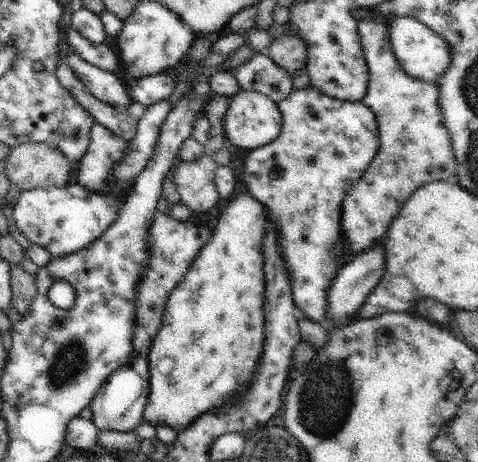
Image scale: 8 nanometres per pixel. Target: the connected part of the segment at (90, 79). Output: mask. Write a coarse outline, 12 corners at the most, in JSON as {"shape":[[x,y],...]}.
{"shape":[[69,51],[66,64],[91,94],[125,111],[130,96],[115,74]]}

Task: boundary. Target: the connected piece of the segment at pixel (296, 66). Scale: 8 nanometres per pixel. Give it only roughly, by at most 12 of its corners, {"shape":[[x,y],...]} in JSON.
{"shape":[[278,36],[266,54],[295,76],[302,73],[308,48],[298,36]]}

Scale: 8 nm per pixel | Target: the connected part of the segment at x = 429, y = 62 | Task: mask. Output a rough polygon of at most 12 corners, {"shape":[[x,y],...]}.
{"shape":[[410,16],[389,34],[408,76],[437,83],[452,62],[440,34]]}

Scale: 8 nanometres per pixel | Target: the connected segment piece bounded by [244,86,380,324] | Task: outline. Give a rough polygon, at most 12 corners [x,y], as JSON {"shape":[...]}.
{"shape":[[362,102],[278,103],[244,182],[278,224],[298,318],[350,254],[348,190],[380,149]]}

